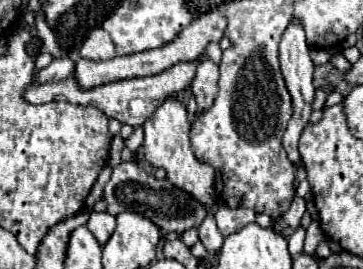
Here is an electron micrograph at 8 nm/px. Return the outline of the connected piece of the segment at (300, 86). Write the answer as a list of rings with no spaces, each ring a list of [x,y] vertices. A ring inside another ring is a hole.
[[[292,19],[290,25],[286,27],[284,35],[282,35],[282,41],[280,41],[280,67],[282,67],[282,75],[284,75],[284,81],[286,81],[286,87],[292,95],[292,103],[294,103],[294,113],[292,113],[292,119],[288,123],[288,129],[284,133],[284,139],[282,139],[282,145],[290,157],[290,161],[296,165],[300,161],[300,153],[298,153],[298,139],[302,135],[302,129],[308,125],[308,119],[310,119],[310,105],[314,101],[314,85],[312,85],[312,73],[314,73],[314,63],[310,59],[310,45],[306,43],[306,37],[304,37],[304,29],[302,29],[302,23],[298,19]]]

